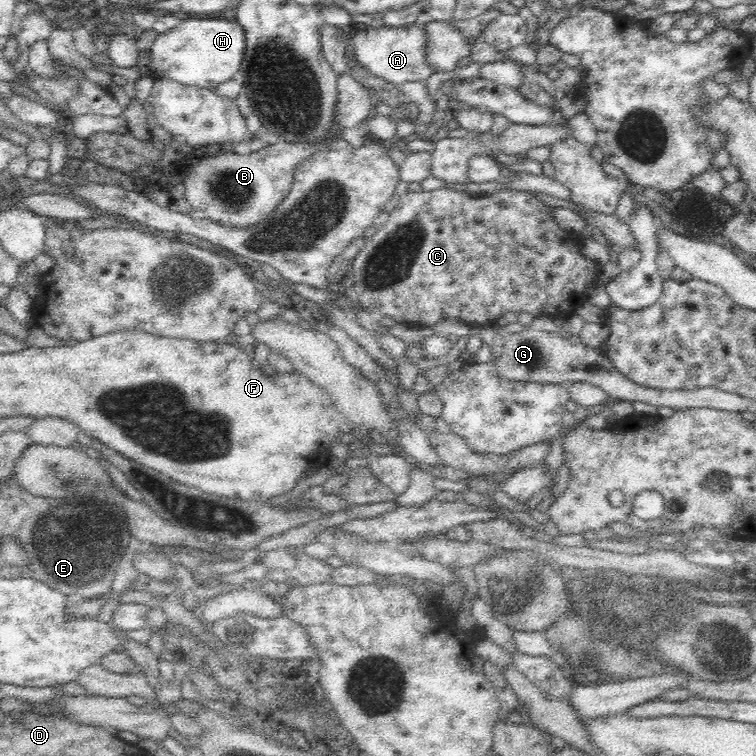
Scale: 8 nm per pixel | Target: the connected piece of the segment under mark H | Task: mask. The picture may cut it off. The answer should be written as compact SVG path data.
M183 20L172 30L158 34L150 50L153 78L169 78L196 88L216 88L240 70L246 48L244 28L236 20Z

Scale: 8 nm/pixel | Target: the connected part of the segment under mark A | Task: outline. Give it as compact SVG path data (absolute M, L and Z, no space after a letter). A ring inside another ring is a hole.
M412 24L410 26L394 28L384 25L381 27L367 27L365 30L358 31L351 40L352 50L354 52L353 56L358 61L358 64L368 70L370 74L382 78L386 82L392 82L392 84L398 87L418 87L429 76L440 71L432 68L425 59L427 57L425 56L425 48L427 45L425 25Z

